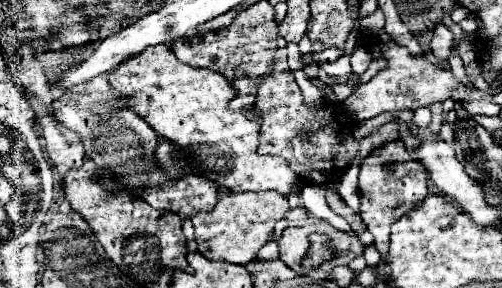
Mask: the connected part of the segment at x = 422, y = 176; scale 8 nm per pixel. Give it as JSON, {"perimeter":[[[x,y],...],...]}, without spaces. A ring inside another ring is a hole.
{"perimeter":[[[394,141],[394,143],[384,145],[382,149],[376,149],[368,159],[364,159],[360,173],[378,173],[376,175],[376,195],[360,199],[360,217],[362,217],[364,225],[368,227],[368,231],[374,235],[376,249],[386,259],[388,249],[390,249],[390,225],[396,223],[398,217],[402,217],[404,213],[416,209],[426,199],[428,173],[422,163],[412,161],[408,157],[408,151],[402,141]],[[388,159],[408,159],[408,161],[394,161],[392,165],[388,165]]]}

